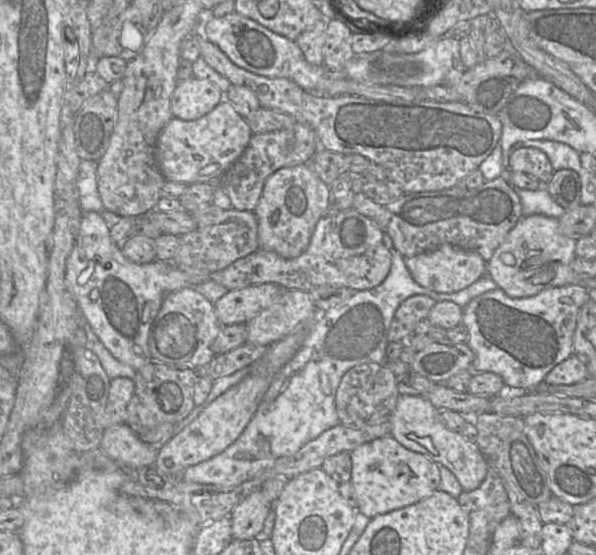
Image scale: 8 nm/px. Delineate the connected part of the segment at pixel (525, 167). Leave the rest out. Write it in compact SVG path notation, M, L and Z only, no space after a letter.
M521 147L511 153L509 171L525 173L541 184L548 183L555 172L545 153L530 147Z

